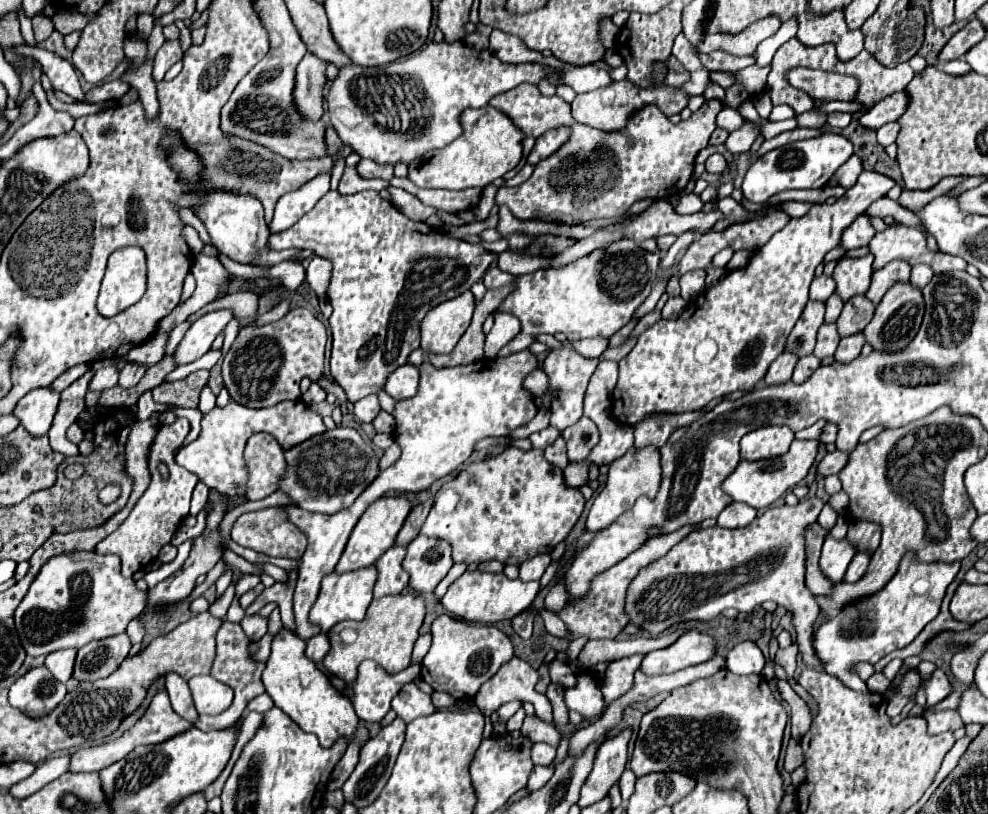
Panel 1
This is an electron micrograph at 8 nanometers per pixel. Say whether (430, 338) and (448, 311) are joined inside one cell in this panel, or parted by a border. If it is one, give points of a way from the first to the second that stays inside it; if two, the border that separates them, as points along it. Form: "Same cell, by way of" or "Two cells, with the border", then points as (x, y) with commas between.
Same cell, by way of (440, 327)

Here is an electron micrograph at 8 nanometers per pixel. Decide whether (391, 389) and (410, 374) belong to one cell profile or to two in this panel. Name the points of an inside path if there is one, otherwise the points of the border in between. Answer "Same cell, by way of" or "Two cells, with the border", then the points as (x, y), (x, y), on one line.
Same cell, by way of (401, 378)

